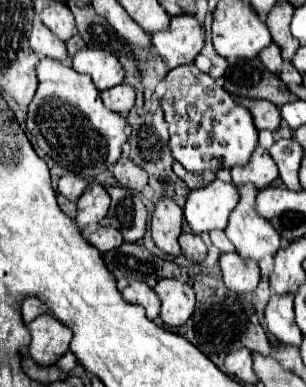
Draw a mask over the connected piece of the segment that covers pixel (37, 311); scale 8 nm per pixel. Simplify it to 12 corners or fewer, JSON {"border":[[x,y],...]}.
{"border":[[27,297],[21,305],[23,321],[49,313],[49,307],[37,297]]}

